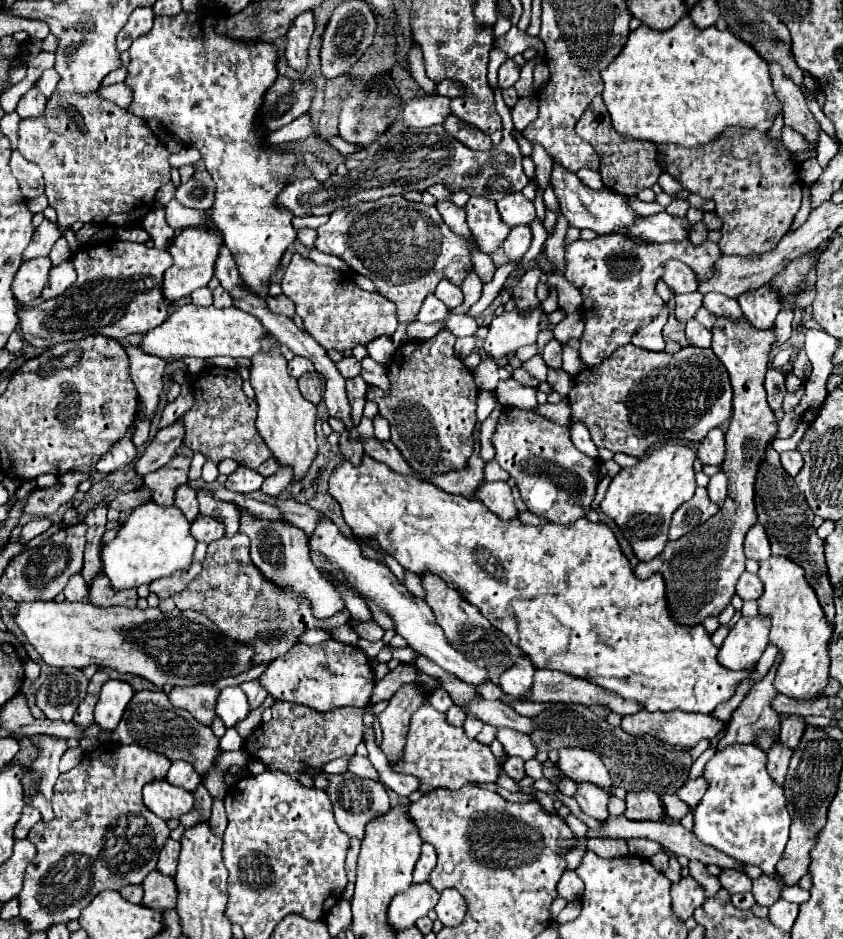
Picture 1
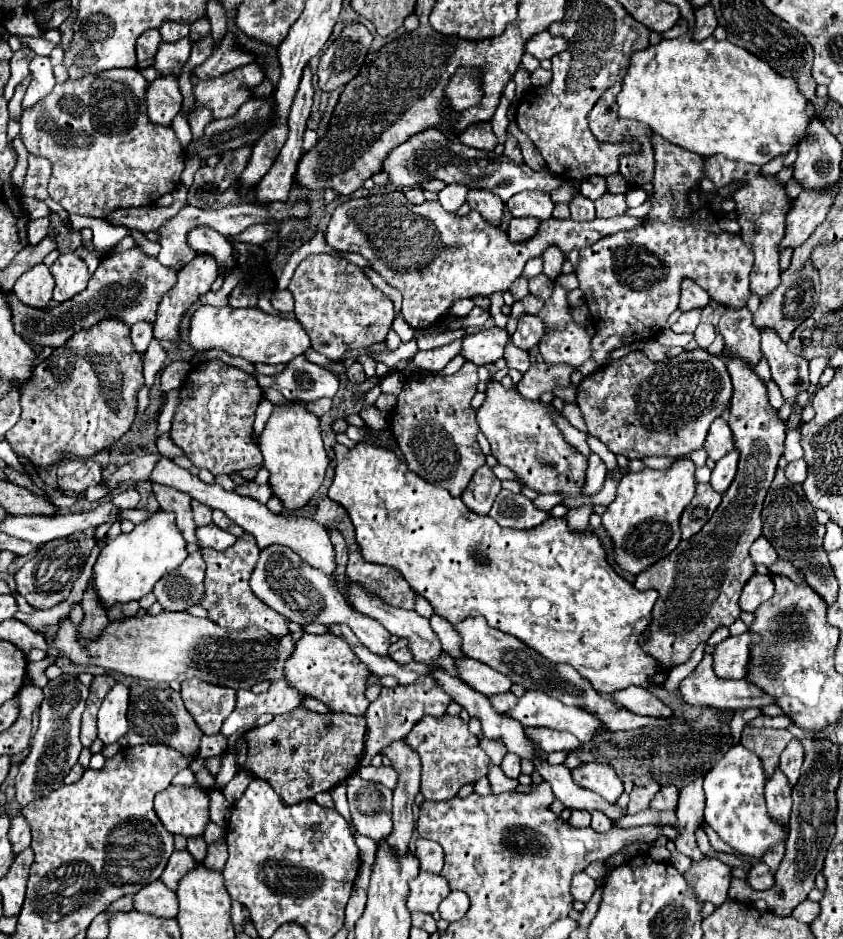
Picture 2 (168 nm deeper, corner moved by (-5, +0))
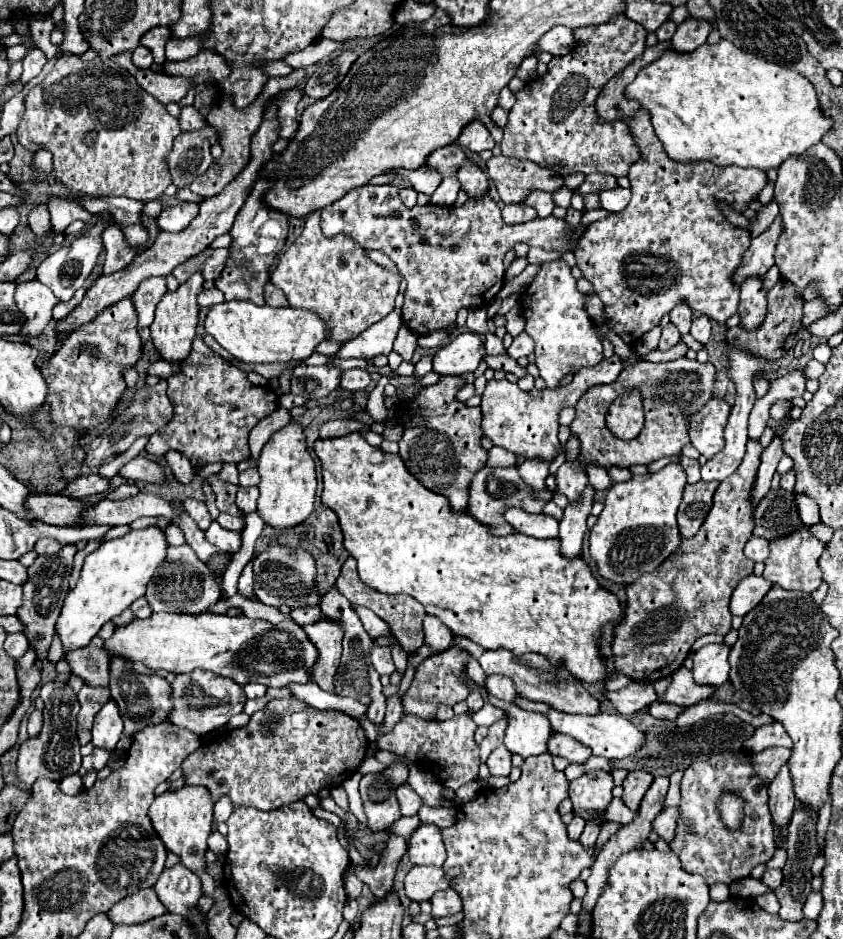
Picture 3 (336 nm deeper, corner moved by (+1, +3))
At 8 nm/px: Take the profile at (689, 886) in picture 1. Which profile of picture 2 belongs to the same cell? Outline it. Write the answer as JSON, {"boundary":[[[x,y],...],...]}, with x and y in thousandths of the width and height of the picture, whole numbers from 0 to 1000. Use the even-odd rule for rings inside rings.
{"boundary":[[[835,913],[835,917],[830,921],[821,921],[814,930],[811,936],[814,940],[823,947],[826,957],[830,962],[847,962],[849,966],[859,962],[864,945],[866,945],[866,923],[859,921],[852,915],[845,913]]]}

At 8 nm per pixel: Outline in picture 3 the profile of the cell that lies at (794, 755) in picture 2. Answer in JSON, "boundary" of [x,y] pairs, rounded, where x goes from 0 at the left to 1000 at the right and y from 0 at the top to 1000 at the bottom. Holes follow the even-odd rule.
{"boundary":[[[930,814],[925,818],[925,822],[921,824],[921,829],[916,831],[916,835],[911,837],[913,841],[913,867],[916,867],[916,875],[921,880],[925,880],[925,890],[928,895],[932,892],[932,882],[937,878],[937,869],[942,865],[944,858],[944,850],[940,843],[940,833],[935,826],[935,816]]]}

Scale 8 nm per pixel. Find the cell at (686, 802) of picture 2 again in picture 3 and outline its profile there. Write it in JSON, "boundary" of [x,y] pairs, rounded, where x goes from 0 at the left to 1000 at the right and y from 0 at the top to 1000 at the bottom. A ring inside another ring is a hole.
{"boundary":[[[790,860],[781,871],[773,875],[773,884],[790,897],[797,897],[800,884],[802,884],[802,873],[804,873],[804,860]]]}

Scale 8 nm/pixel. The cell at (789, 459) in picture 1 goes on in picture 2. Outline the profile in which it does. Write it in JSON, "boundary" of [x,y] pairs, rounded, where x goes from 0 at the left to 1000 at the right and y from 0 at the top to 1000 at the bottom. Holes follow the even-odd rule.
{"boundary":[[[951,489],[935,493],[935,495],[932,495],[932,508],[935,508],[940,514],[951,514],[954,508],[956,508],[956,493],[954,493]]]}

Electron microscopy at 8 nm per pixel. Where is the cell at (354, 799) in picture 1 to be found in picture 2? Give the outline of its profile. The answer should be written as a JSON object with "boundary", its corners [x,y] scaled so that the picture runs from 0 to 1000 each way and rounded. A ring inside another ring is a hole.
{"boundary":[[[415,827],[410,834],[420,883],[444,896],[458,894],[465,885],[465,842],[427,827]]]}

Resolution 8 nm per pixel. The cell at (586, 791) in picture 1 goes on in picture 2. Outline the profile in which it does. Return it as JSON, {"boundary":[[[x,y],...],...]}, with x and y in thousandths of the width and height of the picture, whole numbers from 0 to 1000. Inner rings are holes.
{"boundary":[[[702,864],[702,883],[716,887],[716,885],[721,885],[726,879],[728,879],[728,874],[721,872],[714,864]]]}

